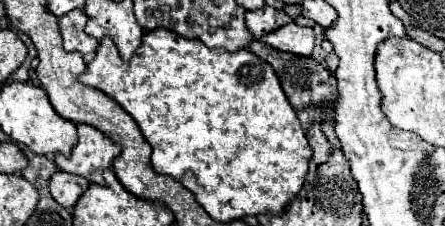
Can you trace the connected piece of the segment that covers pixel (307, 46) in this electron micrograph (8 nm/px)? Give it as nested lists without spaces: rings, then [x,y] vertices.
[[[291,22],[265,34],[261,42],[275,50],[283,50],[299,56],[311,56],[315,46],[315,32],[313,28],[301,28],[295,22]]]

